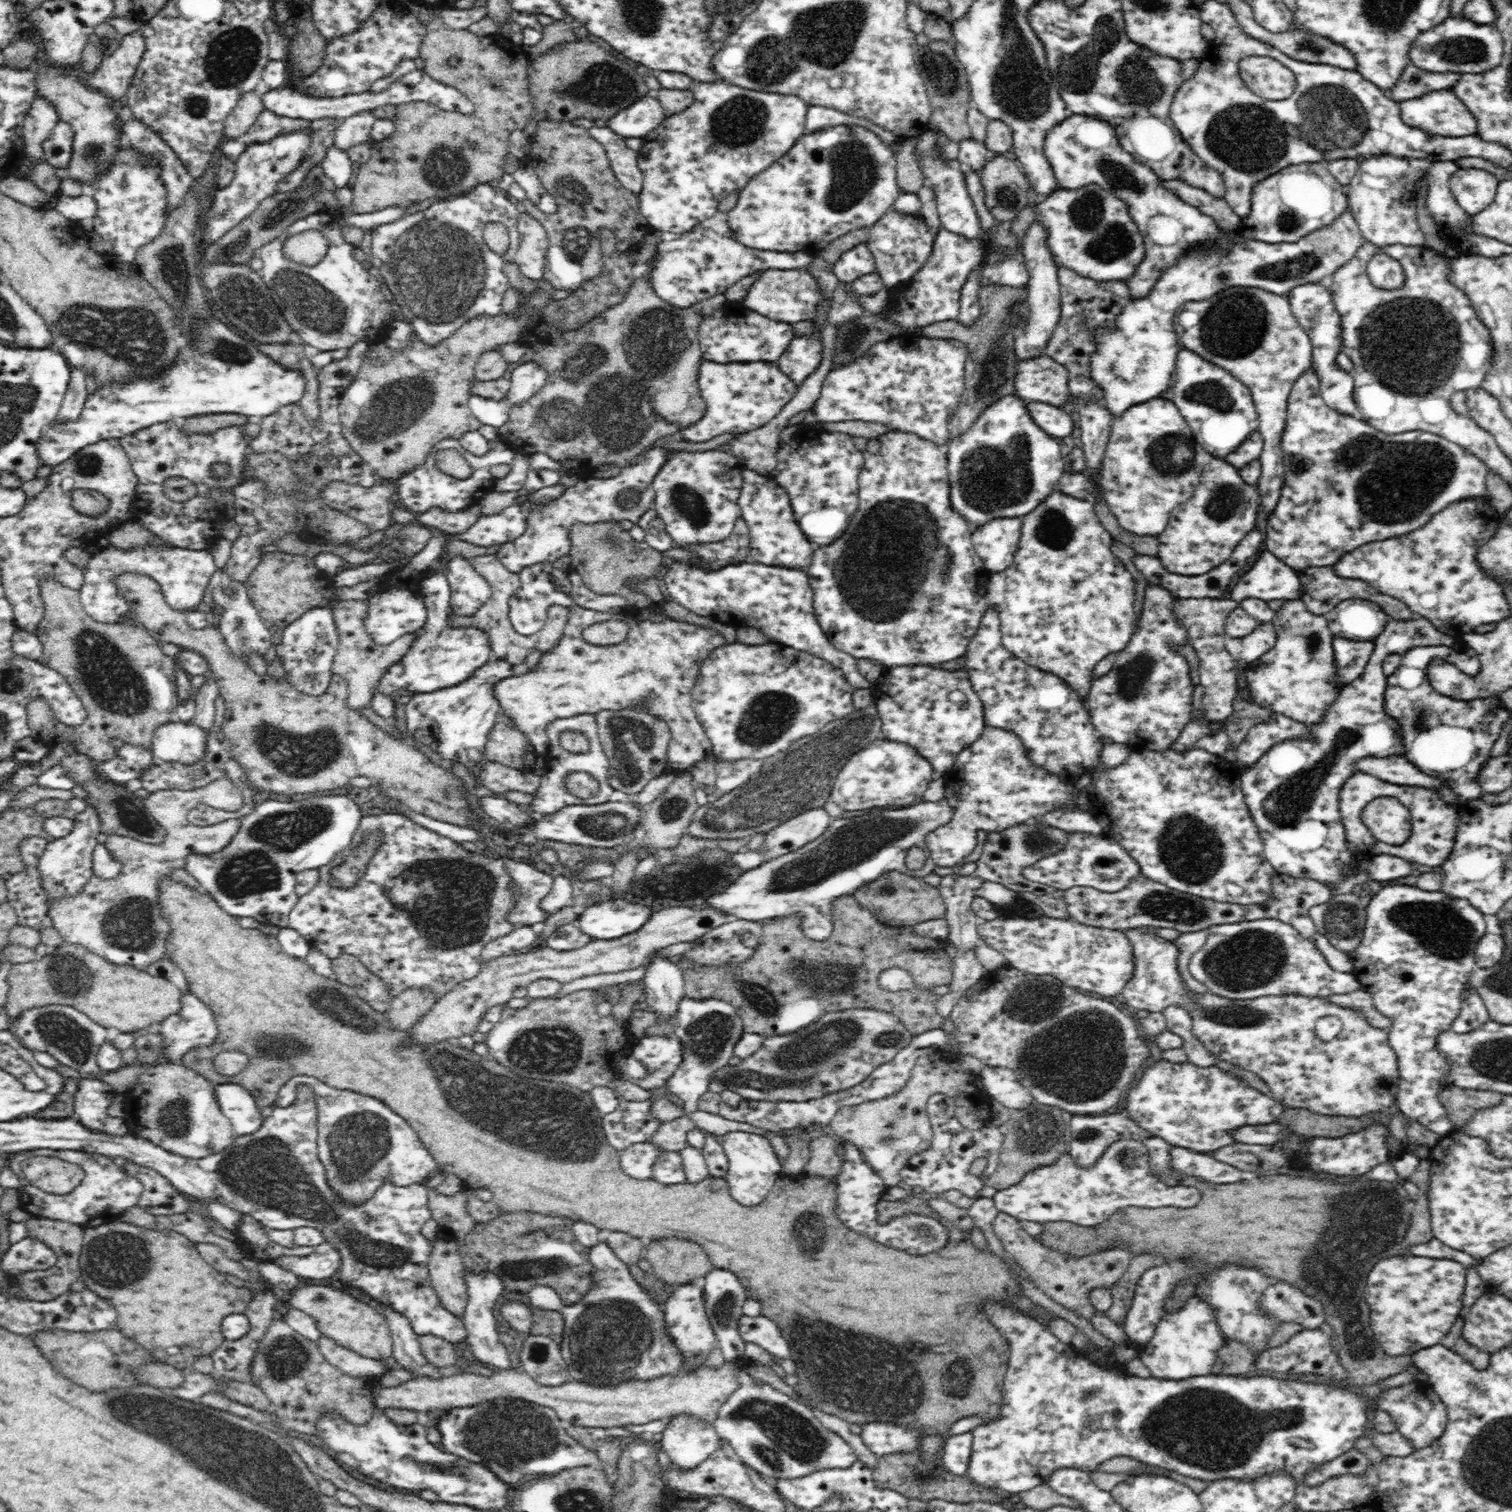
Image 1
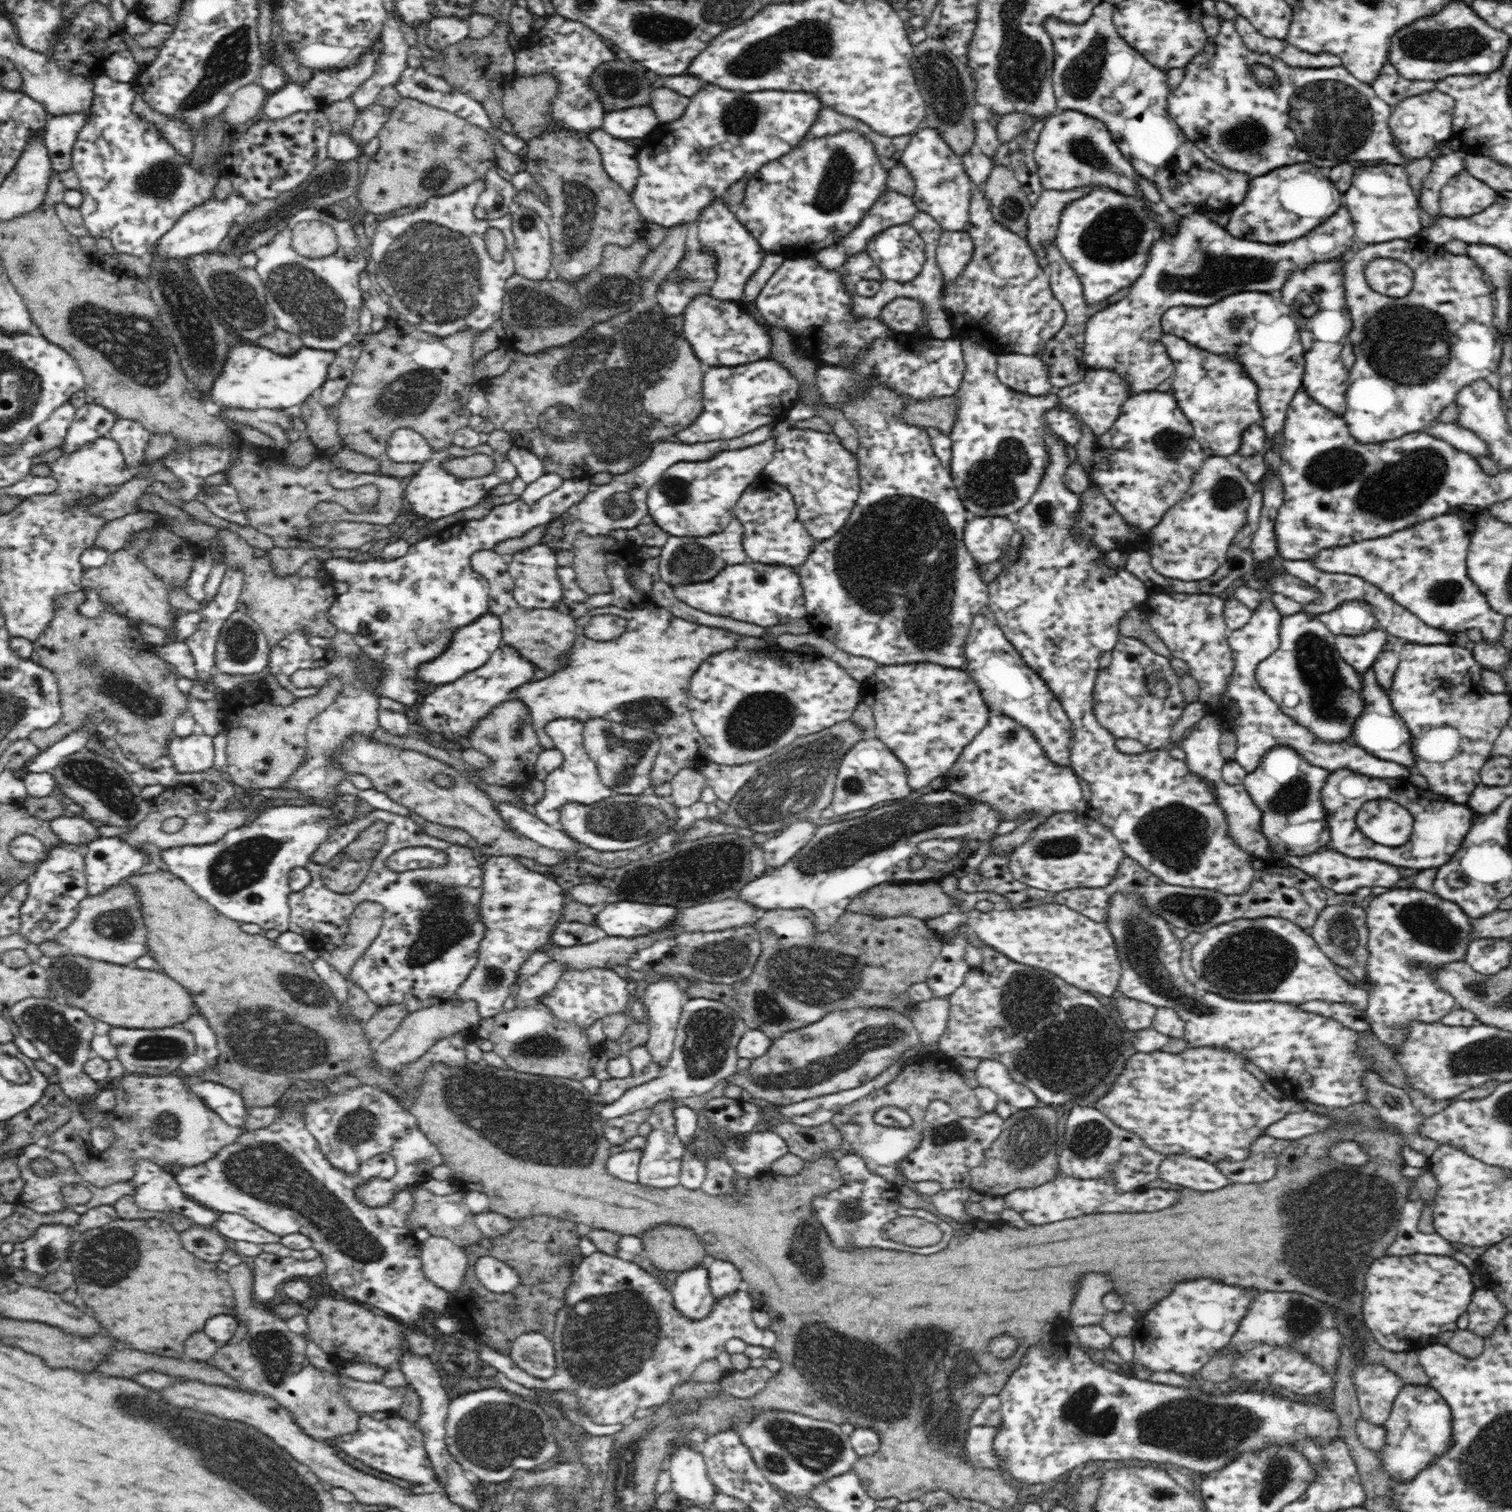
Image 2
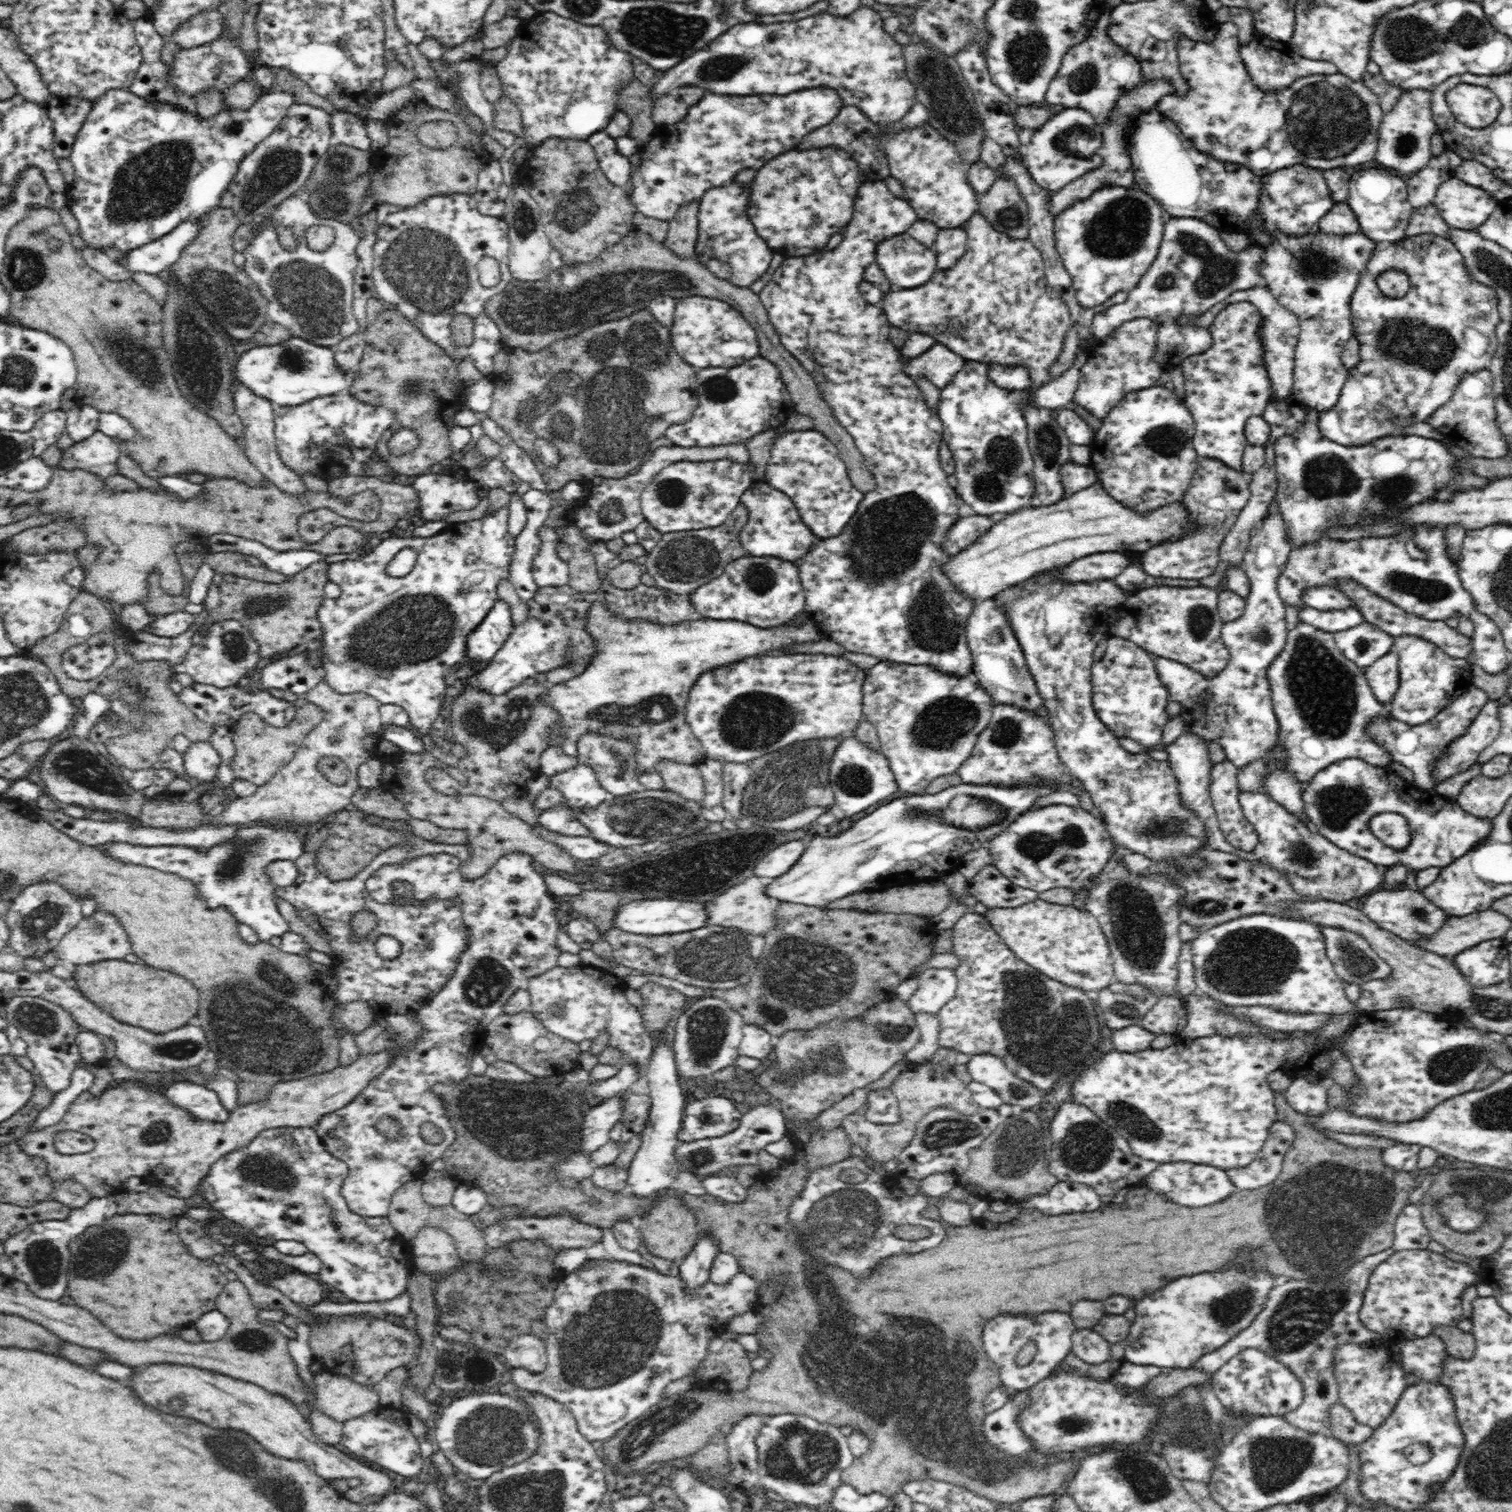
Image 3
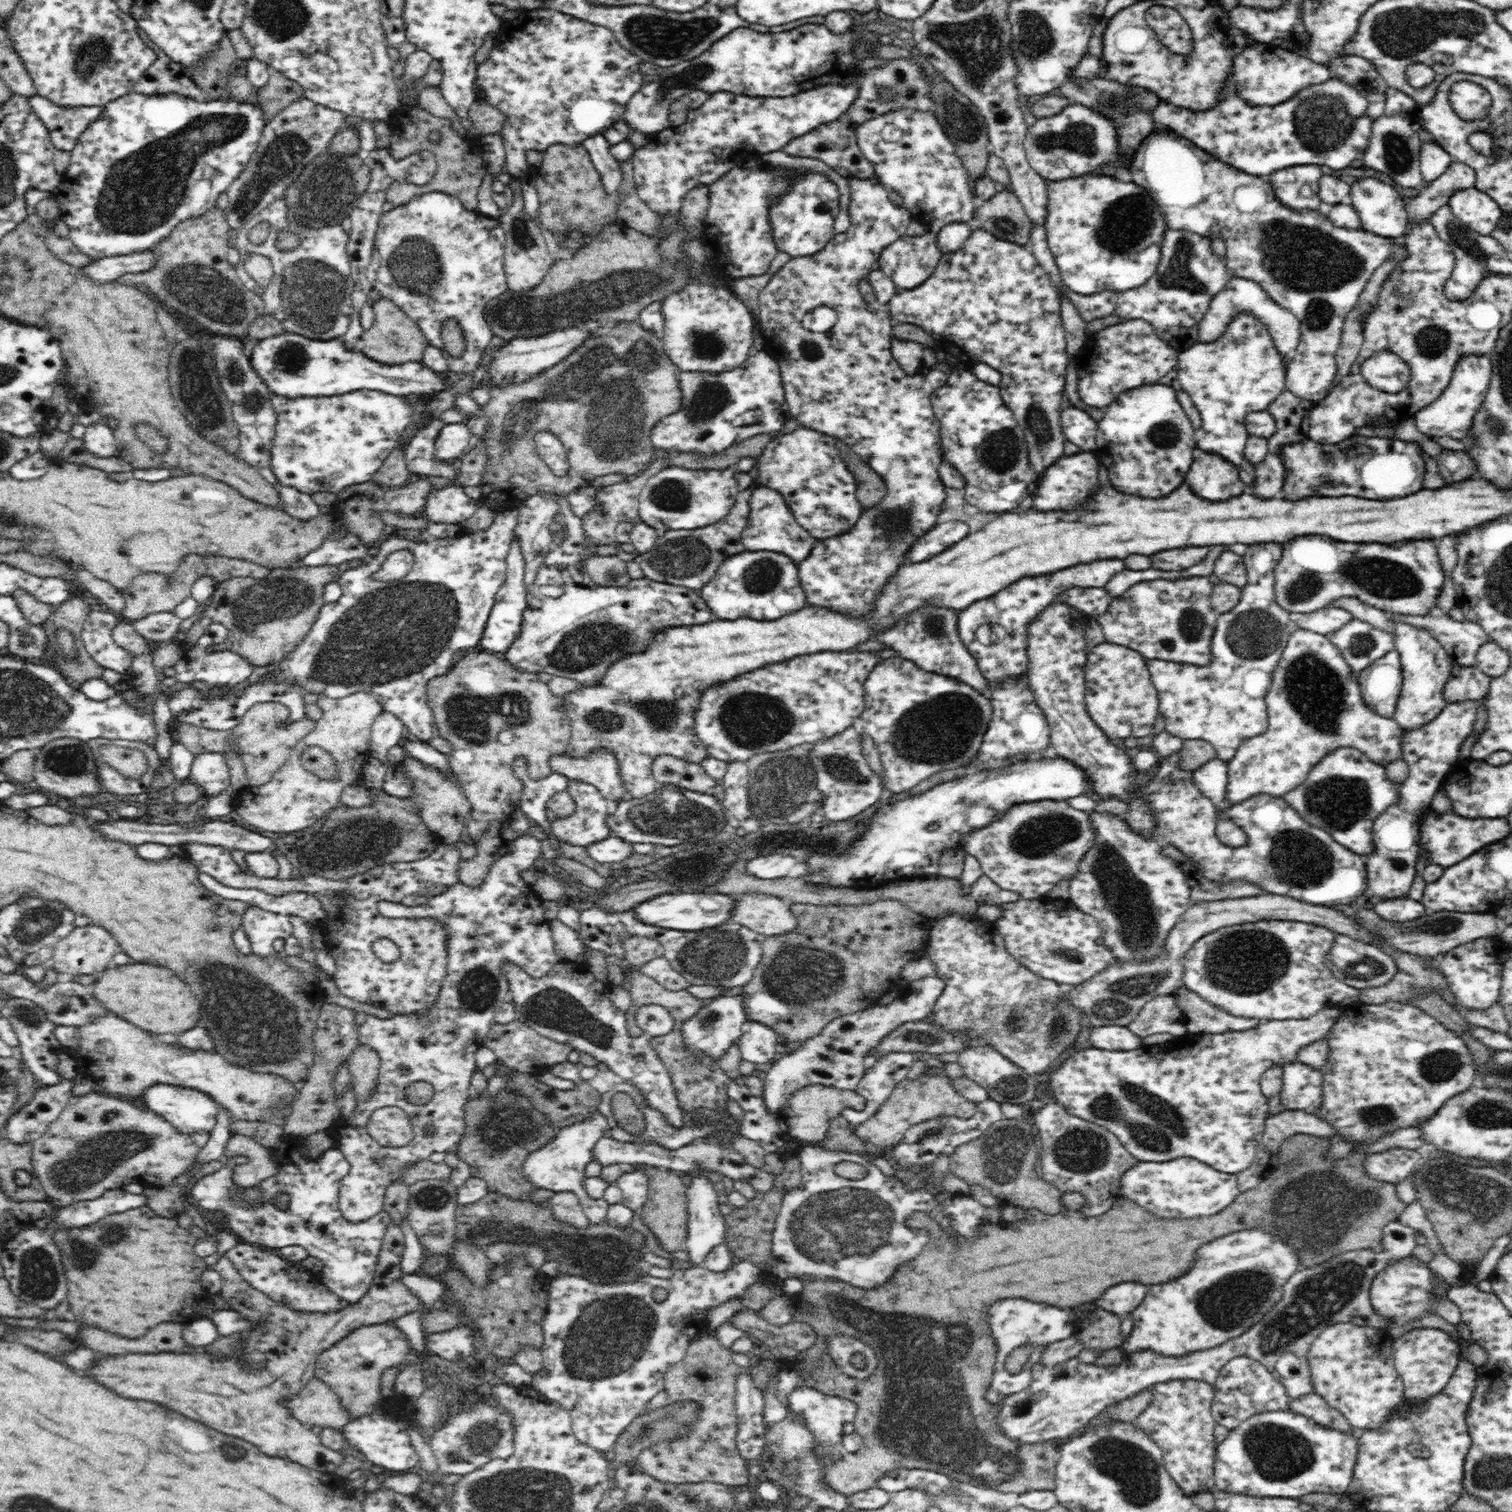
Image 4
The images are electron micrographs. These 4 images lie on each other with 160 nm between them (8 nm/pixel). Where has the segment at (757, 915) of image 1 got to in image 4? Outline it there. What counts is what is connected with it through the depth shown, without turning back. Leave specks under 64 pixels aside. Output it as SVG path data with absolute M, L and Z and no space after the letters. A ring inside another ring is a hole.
M1041 757L1034 760L1020 759L1002 768L972 771L960 780L938 784L922 794L908 797L900 802L884 806L872 820L870 830L858 840L844 856L820 856L812 854L808 858L809 872L805 877L814 885L828 887L852 887L854 889L875 889L878 884L896 878L934 877L939 870L939 857L945 849L962 849L962 832L982 828L998 820L1001 812L1016 804L1038 800L1068 800L1074 796L1092 795L1089 777L1083 768L1069 758Z

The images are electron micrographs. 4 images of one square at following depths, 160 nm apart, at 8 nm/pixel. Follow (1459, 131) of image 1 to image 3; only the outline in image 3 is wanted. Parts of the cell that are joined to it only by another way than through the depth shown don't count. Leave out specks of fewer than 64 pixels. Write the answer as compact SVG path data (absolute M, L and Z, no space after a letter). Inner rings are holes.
M1462 83L1445 94L1456 120L1470 128L1486 128L1499 115L1500 99L1495 92L1480 85ZM1403 91L1392 108L1383 113L1374 161L1380 168L1396 170L1399 176L1412 176L1430 161L1430 136L1436 134L1430 113L1430 91Z

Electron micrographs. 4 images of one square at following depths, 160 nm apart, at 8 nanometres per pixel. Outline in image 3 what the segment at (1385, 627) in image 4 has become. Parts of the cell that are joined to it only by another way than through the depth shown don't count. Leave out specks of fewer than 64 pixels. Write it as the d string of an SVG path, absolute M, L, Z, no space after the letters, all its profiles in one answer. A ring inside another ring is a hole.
M1321 586L1307 588L1303 592L1304 606L1312 606L1316 610L1346 610L1347 608L1358 609L1356 603L1340 588Z

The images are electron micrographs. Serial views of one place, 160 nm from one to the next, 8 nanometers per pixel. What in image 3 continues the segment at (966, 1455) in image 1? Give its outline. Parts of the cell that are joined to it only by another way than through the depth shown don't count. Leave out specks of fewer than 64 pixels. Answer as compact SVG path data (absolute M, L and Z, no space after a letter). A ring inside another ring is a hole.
M1030 1390L1018 1391L1010 1396L1008 1402L985 1416L983 1422L984 1436L988 1443L993 1444L998 1450L1004 1450L1004 1455L1020 1456L1025 1455L1033 1449L1033 1440L1021 1429L1018 1415L1032 1402L1030 1401Z

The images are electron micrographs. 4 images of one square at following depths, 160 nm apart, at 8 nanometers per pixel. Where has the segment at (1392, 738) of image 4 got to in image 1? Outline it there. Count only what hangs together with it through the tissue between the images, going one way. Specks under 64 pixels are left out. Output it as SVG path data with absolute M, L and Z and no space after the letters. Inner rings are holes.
M1301 599L1284 601L1271 620L1277 642L1266 654L1248 666L1245 672L1247 688L1253 700L1264 708L1306 725L1323 721L1326 711L1337 700L1342 686L1337 684L1336 661L1333 651L1335 635L1329 629L1324 615L1315 615L1306 610Z

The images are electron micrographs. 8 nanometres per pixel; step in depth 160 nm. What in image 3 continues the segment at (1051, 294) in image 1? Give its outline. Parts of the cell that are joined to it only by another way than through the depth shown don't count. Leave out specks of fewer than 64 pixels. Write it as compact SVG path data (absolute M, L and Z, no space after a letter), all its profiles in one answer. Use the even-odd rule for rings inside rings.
M1153 80L1144 82L1140 86L1134 86L1130 90L1120 92L1116 104L1112 106L1112 110L1108 112L1106 122L1100 122L1102 127L1102 144L1098 148L1098 160L1096 168L1085 172L1084 175L1076 180L1069 182L1059 191L1053 192L1051 201L1049 202L1049 211L1056 217L1060 212L1070 208L1076 200L1084 200L1089 197L1095 190L1102 186L1123 186L1124 188L1134 189L1134 174L1132 174L1132 164L1130 164L1130 156L1128 156L1128 146L1126 146L1126 138L1128 132L1133 130L1135 120L1146 112L1156 108L1157 104L1163 96L1172 95L1172 85L1166 81Z

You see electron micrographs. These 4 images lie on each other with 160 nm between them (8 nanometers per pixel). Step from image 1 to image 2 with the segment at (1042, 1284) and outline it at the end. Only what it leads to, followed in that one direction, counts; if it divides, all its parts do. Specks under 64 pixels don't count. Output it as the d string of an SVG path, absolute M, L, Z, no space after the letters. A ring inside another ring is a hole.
M1088 1274L1082 1278L1080 1290L1071 1304L1069 1321L1072 1326L1100 1325L1107 1313L1103 1305L1104 1294L1112 1290L1108 1276L1104 1274Z

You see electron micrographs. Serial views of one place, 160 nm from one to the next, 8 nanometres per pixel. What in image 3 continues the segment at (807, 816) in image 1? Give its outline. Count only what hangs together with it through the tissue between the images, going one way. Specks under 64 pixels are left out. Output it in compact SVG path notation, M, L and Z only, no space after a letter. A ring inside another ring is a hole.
M794 840L794 842L778 846L776 850L772 850L770 854L766 854L756 864L754 874L760 878L764 878L765 881L771 881L784 876L800 860L804 848L806 846L802 844L802 840Z

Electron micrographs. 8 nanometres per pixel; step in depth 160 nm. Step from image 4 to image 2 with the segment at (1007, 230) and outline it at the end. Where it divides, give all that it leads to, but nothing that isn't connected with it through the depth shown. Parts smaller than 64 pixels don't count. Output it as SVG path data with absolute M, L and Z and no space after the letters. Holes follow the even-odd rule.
M998 165L986 180L989 211L1006 230L1024 236L1032 204L1009 167Z

